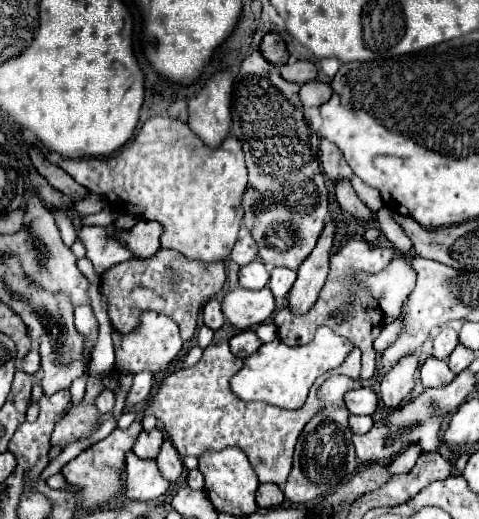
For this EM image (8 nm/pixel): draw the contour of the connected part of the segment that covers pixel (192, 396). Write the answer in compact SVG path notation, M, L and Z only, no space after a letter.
M227 343L209 345L201 357L201 361L189 369L179 369L171 373L163 385L159 387L153 401L145 407L145 415L153 415L163 423L165 433L171 437L171 443L181 455L201 455L205 449L225 449L225 447L241 447L257 477L259 483L275 483L283 489L289 471L291 471L291 457L295 449L295 441L305 427L305 423L319 411L317 401L317 387L335 374L350 376L358 380L361 370L361 352L354 347L347 359L336 369L321 375L301 409L287 411L281 407L273 407L261 401L241 401L229 389L229 379L243 367L243 361L235 357Z

